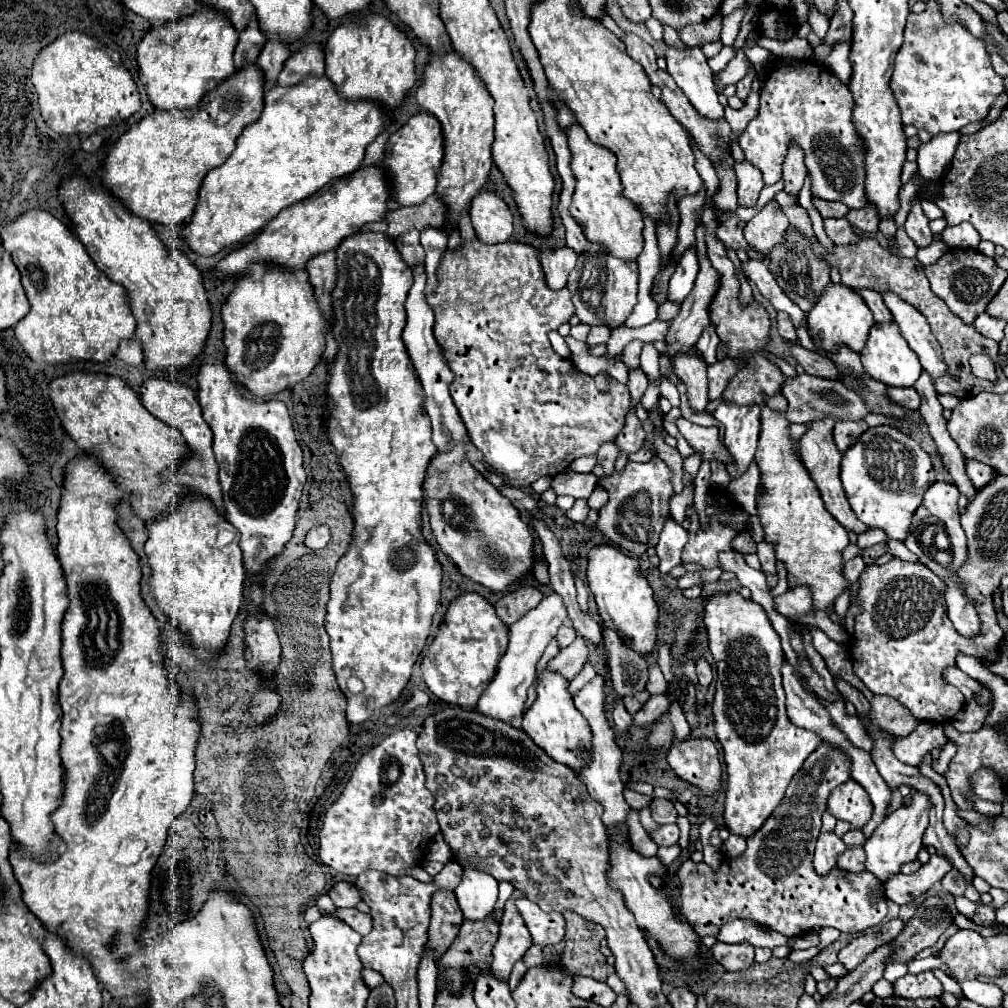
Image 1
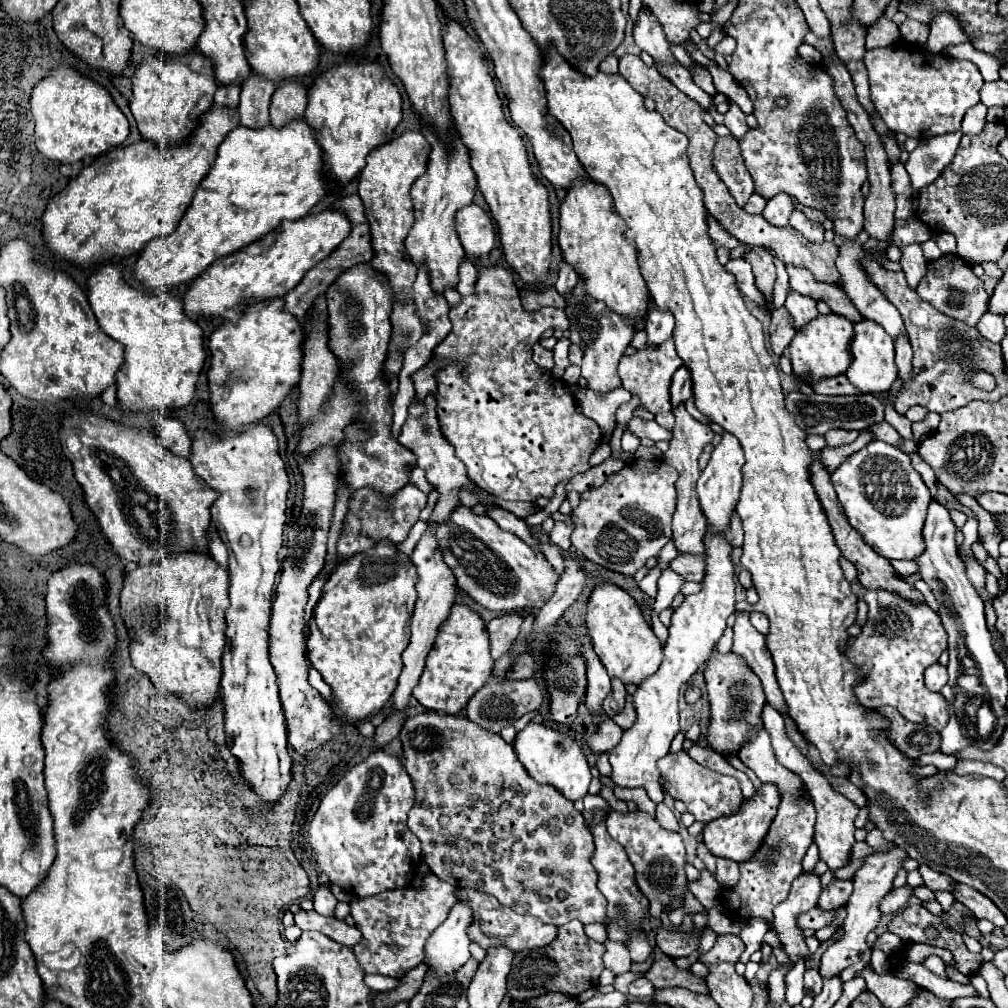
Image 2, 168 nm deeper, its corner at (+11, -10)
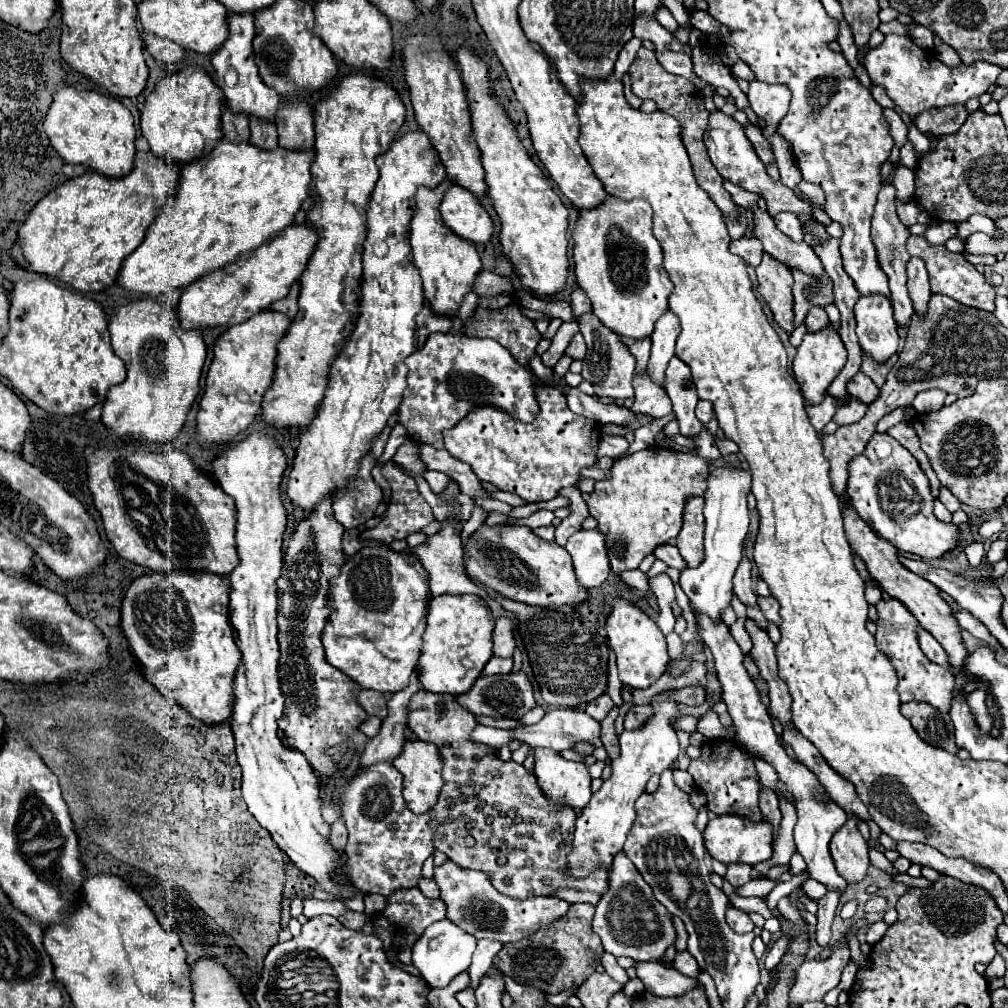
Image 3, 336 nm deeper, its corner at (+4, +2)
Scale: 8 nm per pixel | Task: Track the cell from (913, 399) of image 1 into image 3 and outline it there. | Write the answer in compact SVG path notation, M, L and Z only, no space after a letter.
M825 394L825 398L819 402L819 404L807 404L805 406L805 410L807 410L807 414L809 414L809 420L811 420L811 424L815 426L815 430L817 432L821 432L823 430L823 426L835 416L835 412L841 408L841 406L837 406L839 402L833 398L833 396L829 396L829 394Z

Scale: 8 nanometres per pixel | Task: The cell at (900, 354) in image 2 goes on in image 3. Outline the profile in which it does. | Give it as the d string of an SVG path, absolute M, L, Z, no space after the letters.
M889 182L881 184L881 190L877 194L877 204L875 204L875 212L873 212L873 222L871 222L871 238L873 244L877 248L877 258L879 258L879 266L883 268L883 272L889 278L889 288L891 288L891 304L895 310L895 322L901 328L907 328L909 324L909 316L913 314L913 302L909 298L907 292L907 274L905 274L905 264L909 260L909 254L905 250L905 242L909 238L909 228L899 220L897 216L897 200L895 200L895 186Z

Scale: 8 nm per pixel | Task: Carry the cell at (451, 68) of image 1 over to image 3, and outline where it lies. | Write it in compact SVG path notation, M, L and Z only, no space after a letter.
M445 178L435 188L429 188L429 186L417 188L417 194L415 194L417 206L415 206L415 214L411 220L411 234L409 234L409 242L413 248L413 262L419 268L419 274L423 278L425 298L429 300L433 312L447 314L447 316L455 316L463 296L471 292L471 284L477 272L481 270L481 260L475 246L465 238L453 234L453 230L447 228L441 218L439 204L451 186L455 186L455 182Z

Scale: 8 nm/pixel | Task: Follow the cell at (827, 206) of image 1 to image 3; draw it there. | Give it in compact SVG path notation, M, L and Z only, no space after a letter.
M801 182L801 184L799 184L799 190L809 198L811 204L825 204L825 194L821 192L819 186L809 184L809 182Z

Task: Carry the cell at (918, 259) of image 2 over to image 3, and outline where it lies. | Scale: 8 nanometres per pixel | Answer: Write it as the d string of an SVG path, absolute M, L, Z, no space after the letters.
M911 258L907 262L907 288L909 288L909 296L913 300L913 308L923 314L927 312L927 302L931 298L931 288L929 288L929 276L927 276L927 268L925 262L921 258Z

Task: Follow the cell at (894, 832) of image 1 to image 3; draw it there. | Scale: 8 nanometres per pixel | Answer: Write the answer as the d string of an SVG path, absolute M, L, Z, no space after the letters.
M857 918L843 938L831 946L831 956L827 960L807 960L797 972L797 984L789 992L789 1004L803 1004L807 1000L821 1000L829 990L839 984L843 968L849 964L849 936L851 932L861 932L869 926L867 918Z

